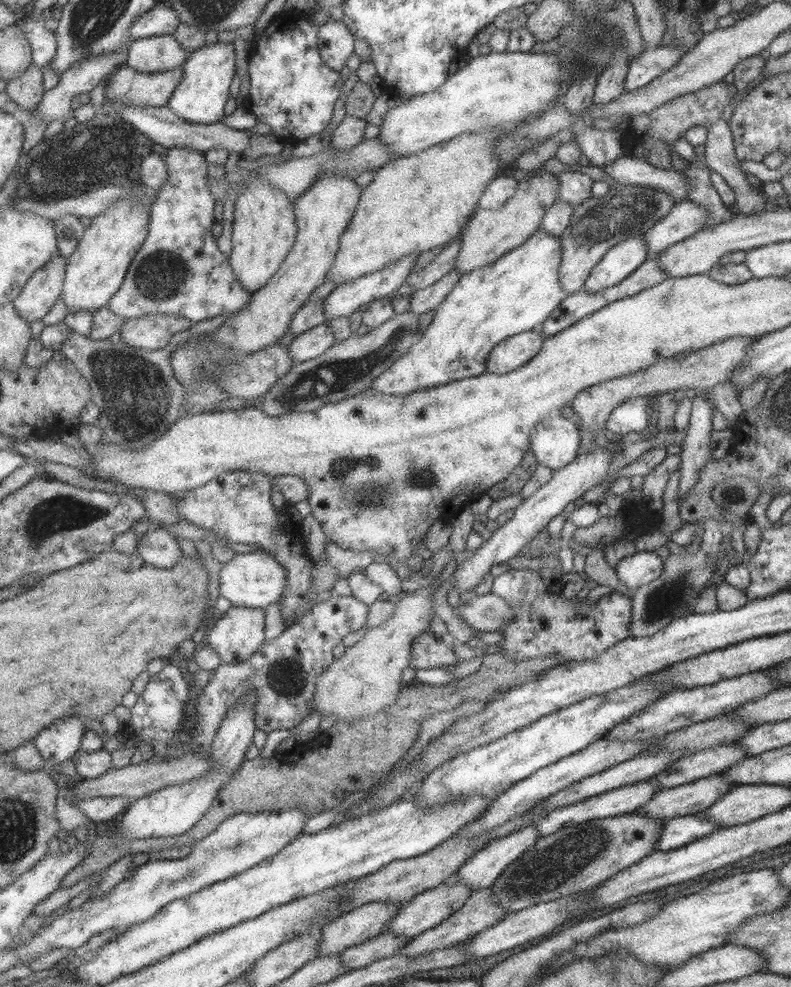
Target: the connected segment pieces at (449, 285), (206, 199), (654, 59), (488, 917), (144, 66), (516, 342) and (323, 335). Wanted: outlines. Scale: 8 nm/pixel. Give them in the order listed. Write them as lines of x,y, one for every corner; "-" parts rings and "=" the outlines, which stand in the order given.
449,271
444,274
437,282
433,282
429,286
423,287
415,292
409,298
409,312
415,314
423,314
443,302
447,293
455,286
459,280
460,274
457,271
=
185,148
167,149
162,153
170,168
169,182
152,206
150,235
108,307
127,320
171,314
195,323
245,308
253,293
239,282
230,255
219,250
217,238
213,236
217,198
210,189
205,154
=
658,46
643,50
628,62
628,74
623,81
622,89
630,91
646,85
653,77
672,67
682,54
678,46
=
490,887
483,888
472,892
467,901
455,910
451,916
443,920
436,927
427,929
420,935
414,936
405,946
399,949
398,954
403,956
417,956
418,954
425,954
426,952
433,952
439,948
447,948
452,944
464,942
470,939
477,932
482,931
484,928
489,928
493,924
503,920
506,914
495,905
495,898
492,896
=
175,35
151,36
132,43
126,64
137,72
165,72
184,64
189,55
=
539,328
519,332
495,345
487,360
485,373
507,374
523,367
543,346
544,337
=
323,322
295,335
286,348
290,350
291,361
297,364
317,358
334,343
332,330

